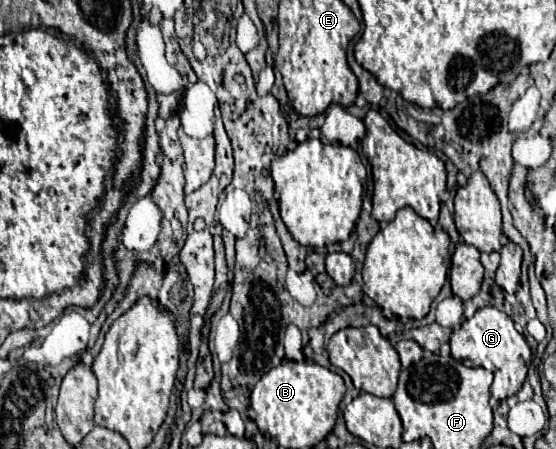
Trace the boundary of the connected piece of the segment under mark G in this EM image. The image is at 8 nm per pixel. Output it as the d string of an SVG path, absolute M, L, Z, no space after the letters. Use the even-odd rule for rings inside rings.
M496 307L478 309L472 319L466 319L458 329L452 331L450 347L452 347L452 357L462 361L464 365L491 369L494 379L490 392L494 399L502 401L520 391L528 371L526 363L530 363L532 353L524 335L516 331L514 321L506 313L498 311Z

